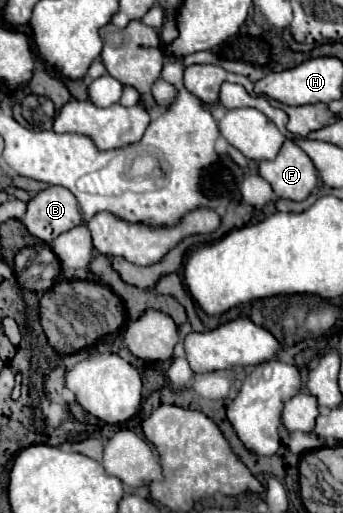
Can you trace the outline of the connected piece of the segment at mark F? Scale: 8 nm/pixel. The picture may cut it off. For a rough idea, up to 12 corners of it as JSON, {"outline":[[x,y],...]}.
{"outline":[[289,139],[259,175],[279,199],[303,201],[317,187],[315,165]]}

